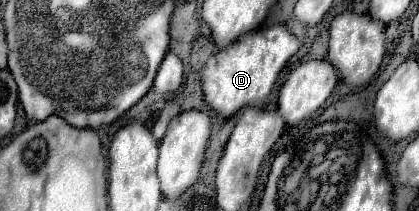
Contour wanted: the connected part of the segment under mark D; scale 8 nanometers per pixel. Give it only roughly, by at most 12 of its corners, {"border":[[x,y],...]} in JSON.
{"border":[[259,28],[207,60],[205,104],[231,118],[269,96],[301,42]]}

